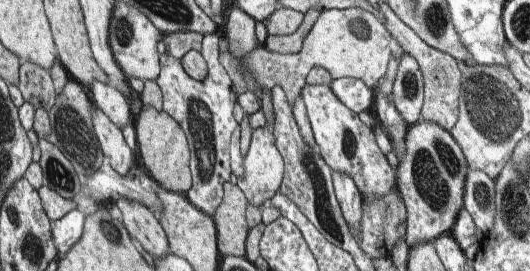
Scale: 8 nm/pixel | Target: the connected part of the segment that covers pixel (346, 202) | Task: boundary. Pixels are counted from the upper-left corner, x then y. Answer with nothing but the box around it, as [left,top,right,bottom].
[332,172,363,243]

